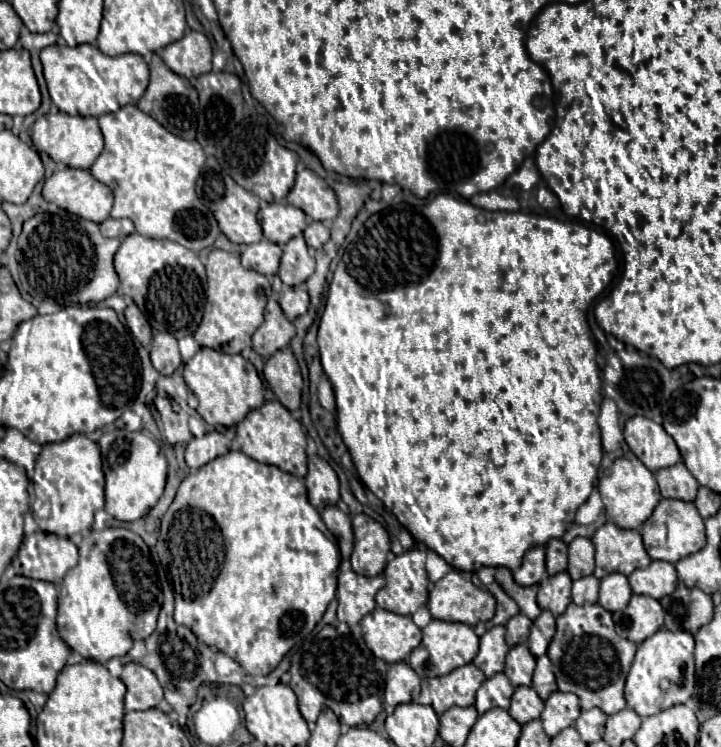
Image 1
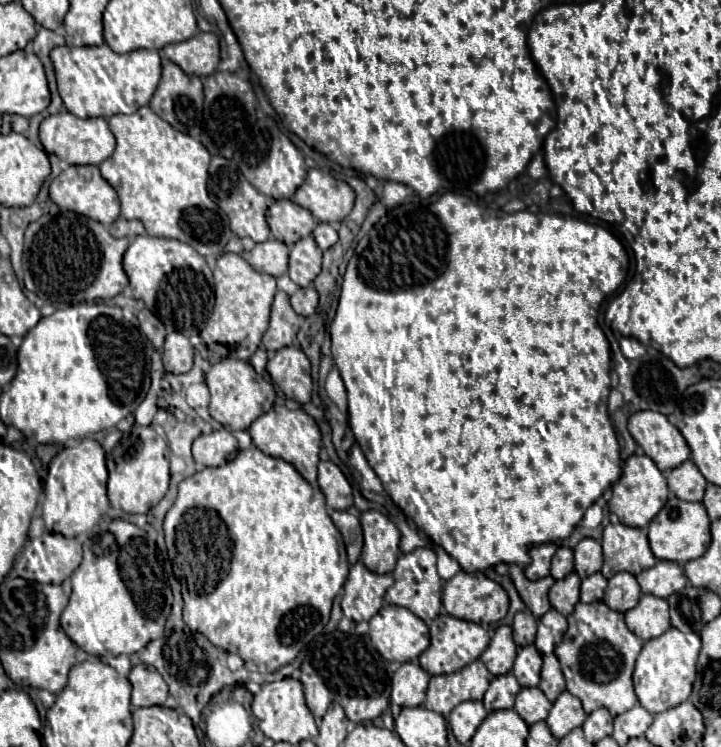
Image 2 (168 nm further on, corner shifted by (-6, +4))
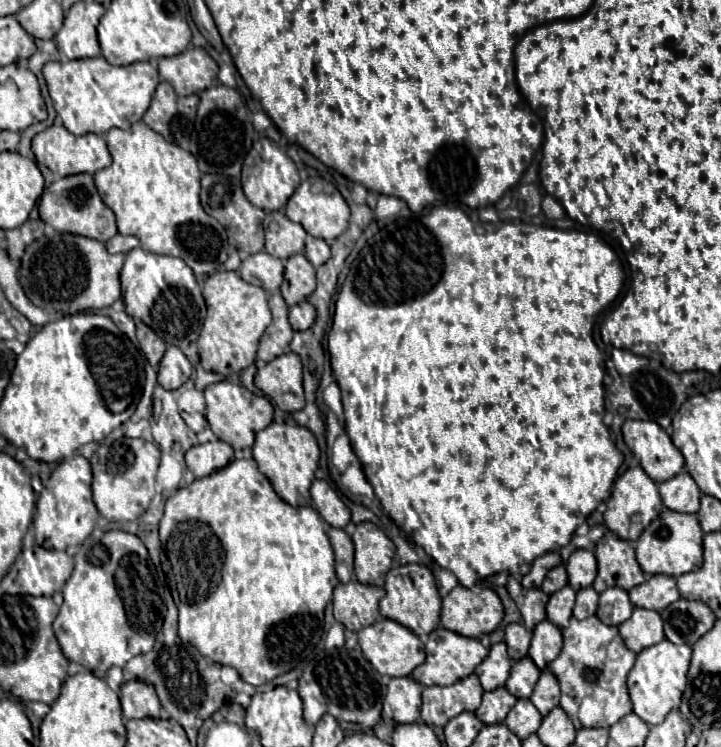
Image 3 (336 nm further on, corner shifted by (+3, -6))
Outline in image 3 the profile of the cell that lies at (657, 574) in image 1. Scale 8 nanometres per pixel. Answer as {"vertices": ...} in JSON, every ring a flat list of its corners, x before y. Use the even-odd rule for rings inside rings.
{"vertices":[[653,574,643,584,629,590,629,598,635,606,661,612,671,602,679,600,679,590,675,578,665,574]]}

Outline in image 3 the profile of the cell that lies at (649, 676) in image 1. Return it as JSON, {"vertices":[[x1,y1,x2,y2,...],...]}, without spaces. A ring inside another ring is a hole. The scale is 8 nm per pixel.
{"vertices":[[663,640,655,646,645,648,637,654,637,660,627,676,629,696,633,702,633,712,647,724,661,724,671,710,677,710,681,704,681,696,687,684,687,670,691,662,691,646,689,644,673,644]]}

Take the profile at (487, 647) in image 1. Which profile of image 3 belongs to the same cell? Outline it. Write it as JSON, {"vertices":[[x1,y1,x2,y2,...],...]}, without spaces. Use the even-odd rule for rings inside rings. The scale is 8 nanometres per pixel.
{"vertices":[[497,642,491,646,487,658,475,668,475,674,483,686,483,690,493,690,505,684,511,670,511,660,507,656,505,642]]}

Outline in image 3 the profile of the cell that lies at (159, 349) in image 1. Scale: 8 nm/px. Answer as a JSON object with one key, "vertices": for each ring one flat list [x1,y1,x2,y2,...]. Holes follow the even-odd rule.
{"vertices":[[169,346,159,364,159,384,167,390,175,390,191,376,191,372,193,368,185,354,177,346]]}

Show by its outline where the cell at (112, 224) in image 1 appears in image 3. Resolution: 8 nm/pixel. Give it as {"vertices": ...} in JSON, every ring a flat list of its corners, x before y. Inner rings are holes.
{"vertices":[[115,234,111,240,105,242,105,248,111,252,111,254,127,254,129,250,137,248,139,246,139,240,135,236,123,236,123,234]]}

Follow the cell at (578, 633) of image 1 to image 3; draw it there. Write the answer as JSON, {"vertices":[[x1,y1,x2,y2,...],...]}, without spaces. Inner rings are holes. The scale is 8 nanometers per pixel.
{"vertices":[[589,616,585,620,573,618,571,624,563,628,563,650,553,662,549,662,547,668,559,680,561,708,567,712,575,728,607,728,615,724,621,716,631,712,631,700,625,680,633,662,635,654,623,644,617,626,607,626,597,616]]}

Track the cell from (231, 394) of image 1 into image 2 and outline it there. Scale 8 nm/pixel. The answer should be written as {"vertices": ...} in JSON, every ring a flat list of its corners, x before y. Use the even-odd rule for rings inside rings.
{"vertices":[[224,358,216,364,212,364,210,372,206,374,206,384,208,384,210,394,212,394,210,416,216,422,232,428,234,432,248,430,250,424,258,416,262,416,266,410,270,410,274,406,274,400,276,400,274,386,270,382,266,382,260,374,256,374,248,362,242,362,242,360]]}

